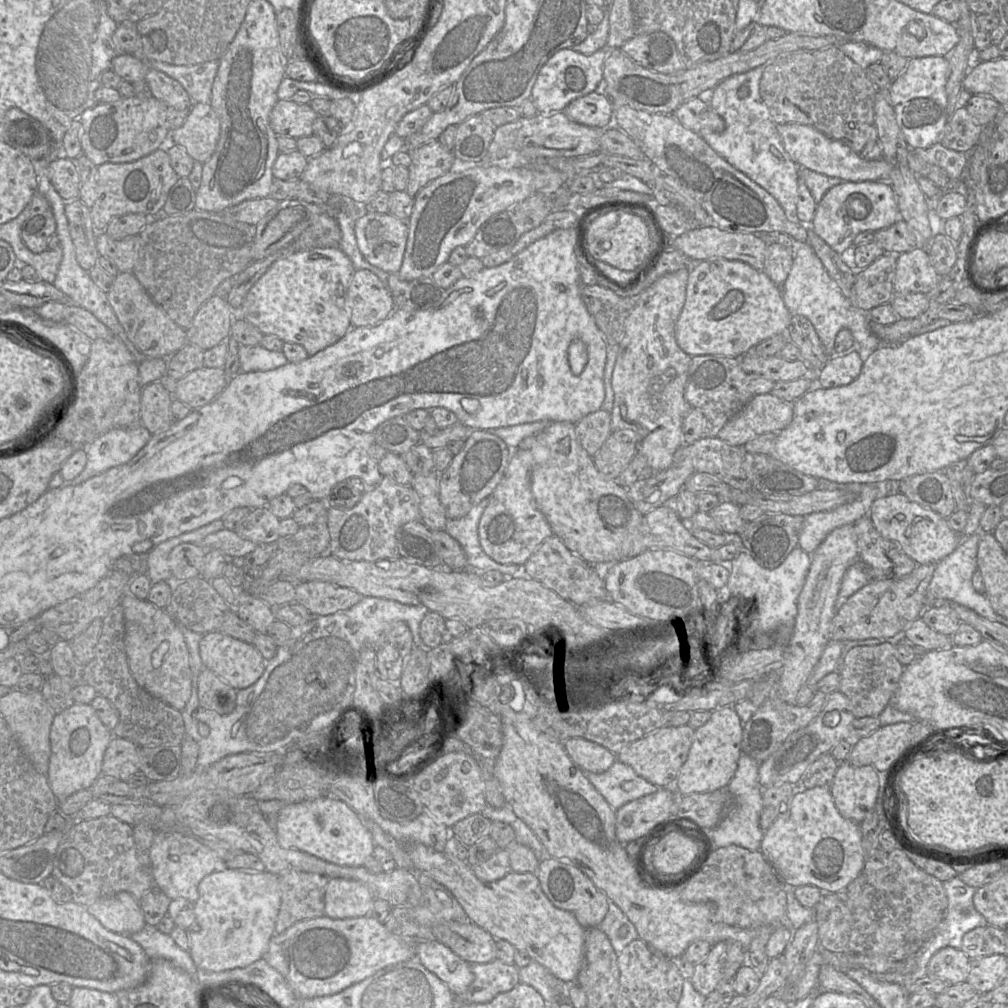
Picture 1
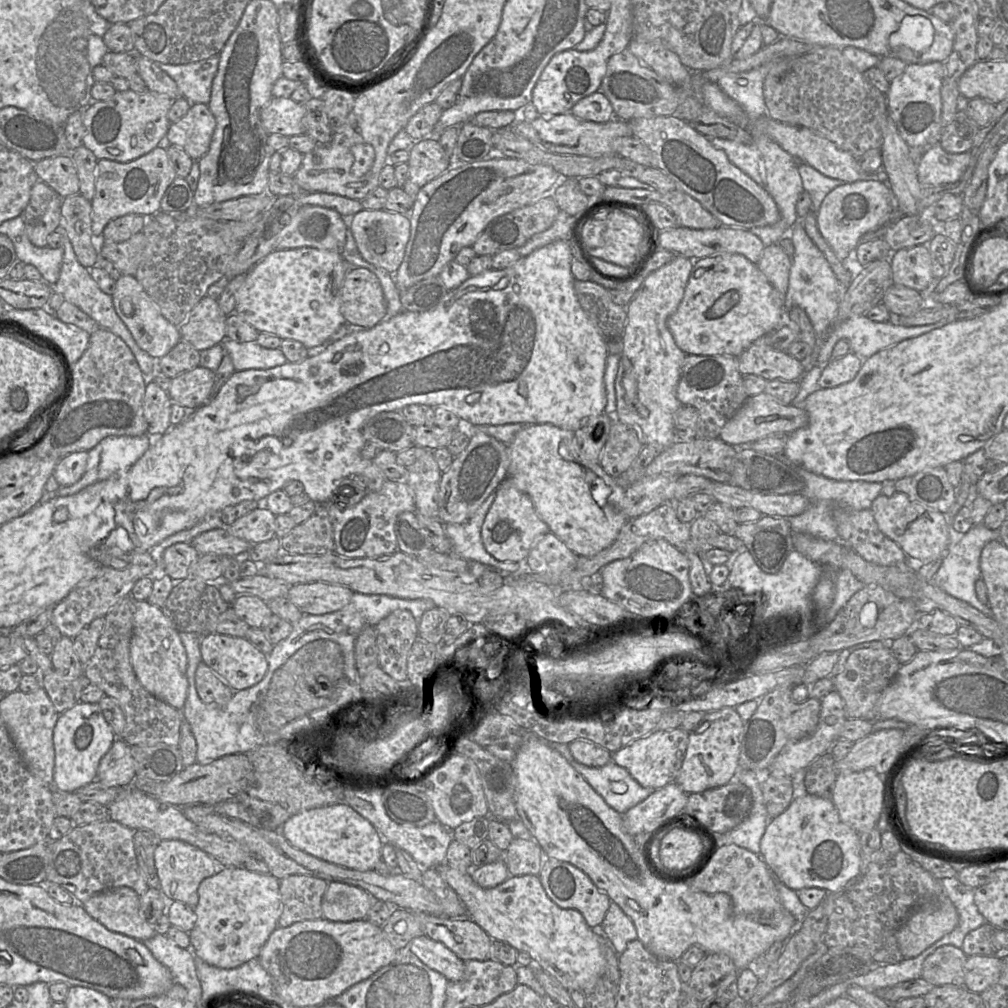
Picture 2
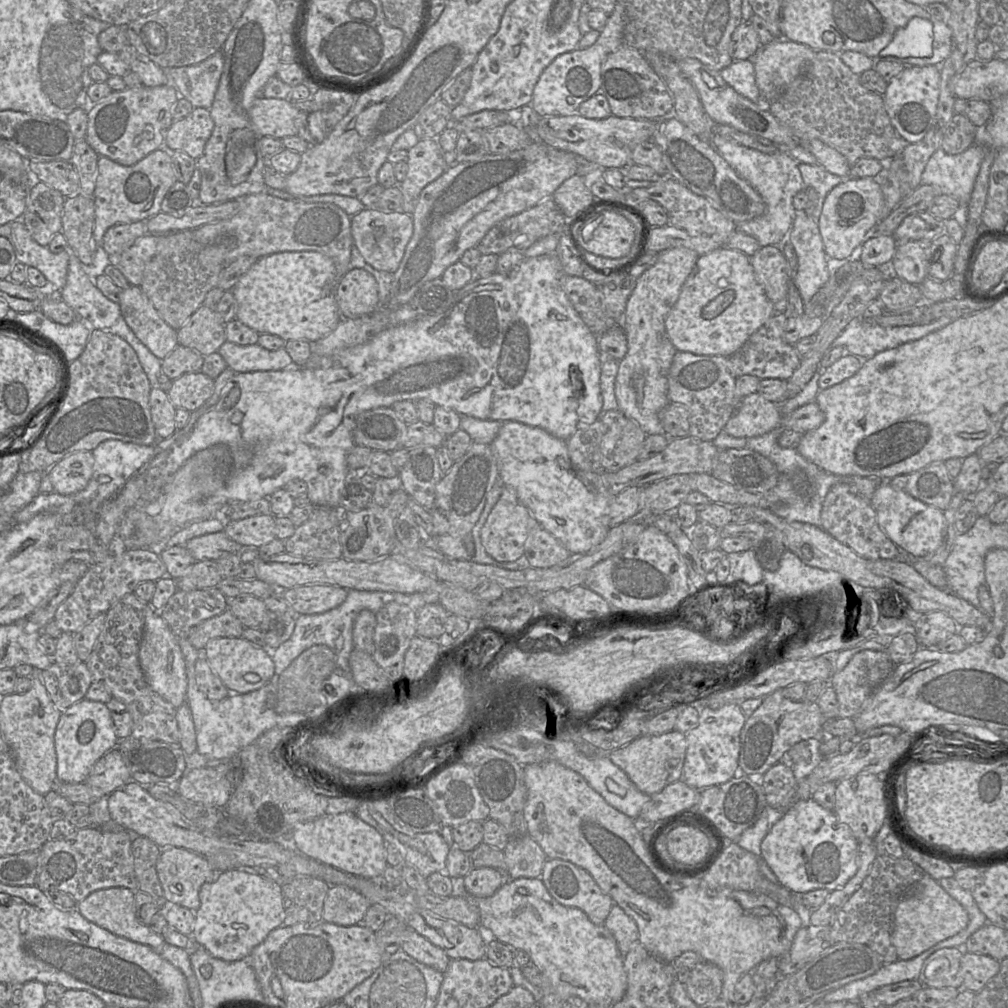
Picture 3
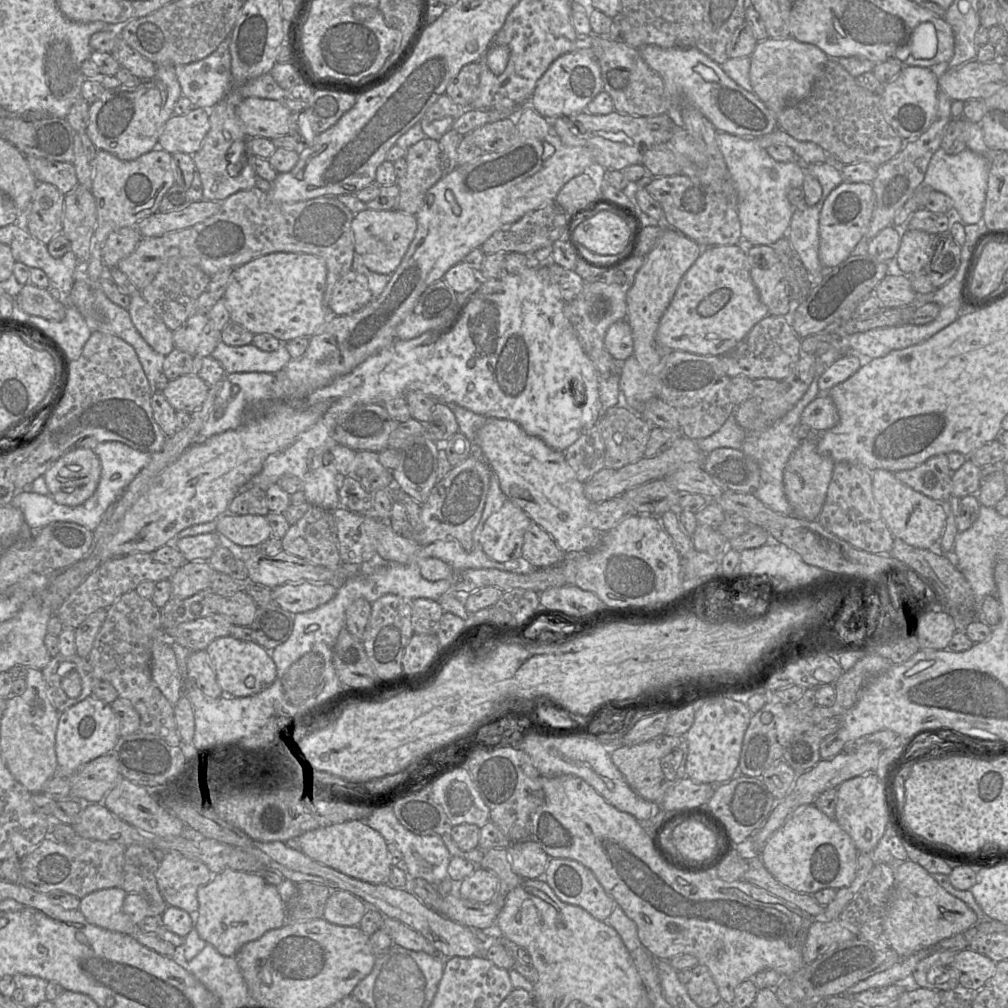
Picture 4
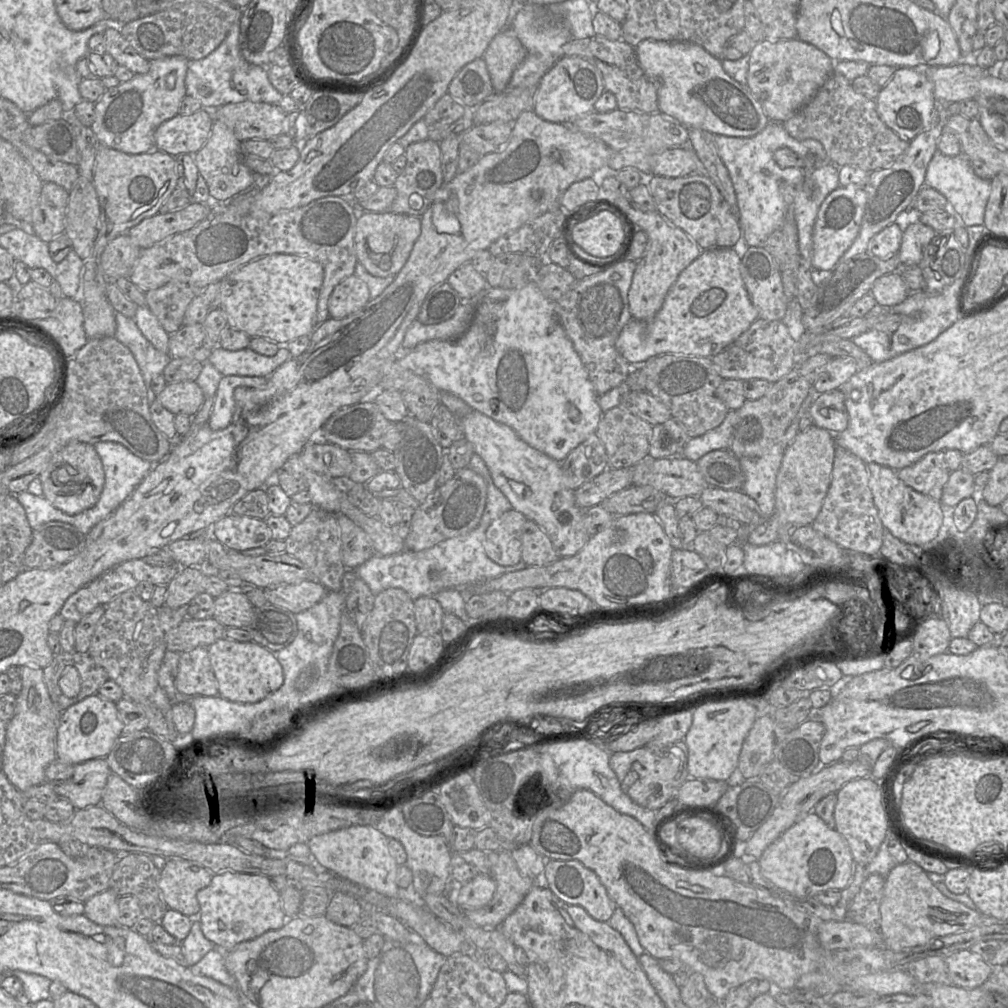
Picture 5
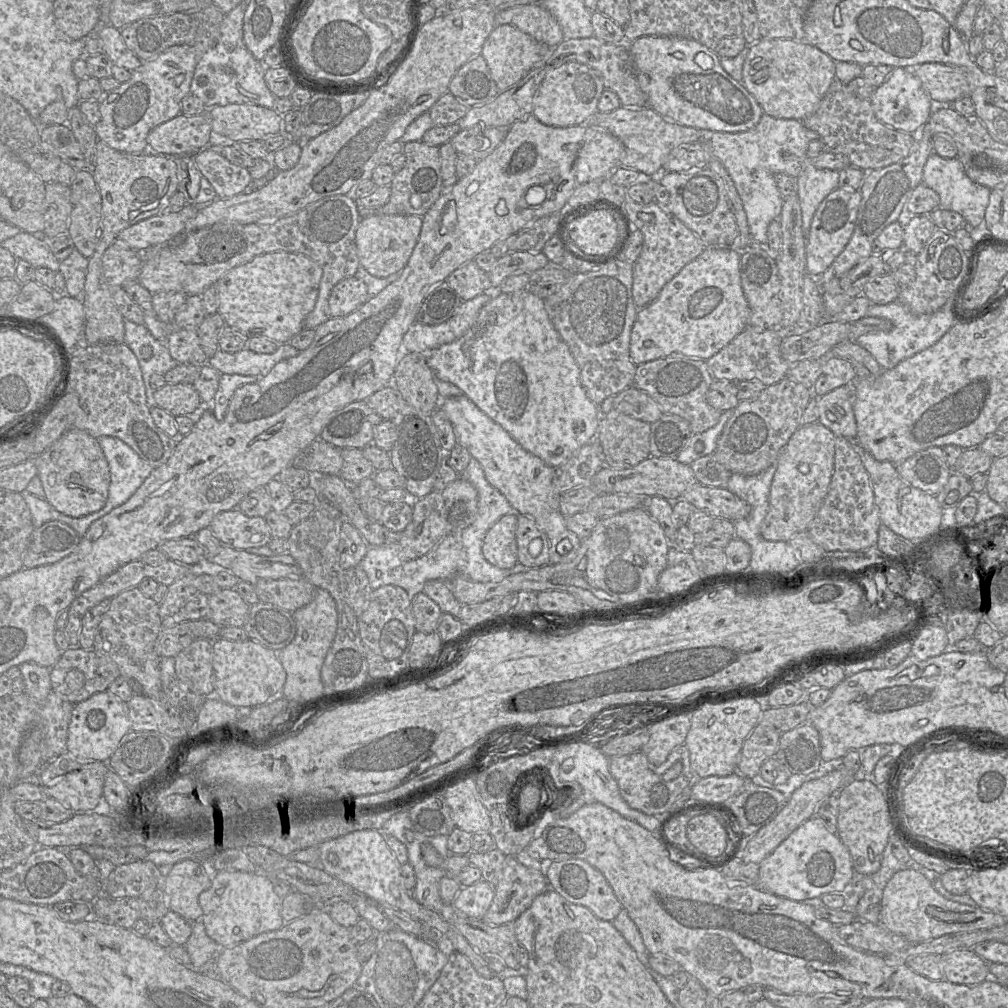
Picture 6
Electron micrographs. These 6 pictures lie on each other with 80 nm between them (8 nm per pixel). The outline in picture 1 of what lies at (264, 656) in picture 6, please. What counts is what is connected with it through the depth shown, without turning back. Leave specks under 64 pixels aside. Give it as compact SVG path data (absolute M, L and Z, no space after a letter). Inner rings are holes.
M220 631L204 634L199 642L199 652L204 667L213 671L236 690L253 685L262 676L266 668L267 661L253 644L235 639Z

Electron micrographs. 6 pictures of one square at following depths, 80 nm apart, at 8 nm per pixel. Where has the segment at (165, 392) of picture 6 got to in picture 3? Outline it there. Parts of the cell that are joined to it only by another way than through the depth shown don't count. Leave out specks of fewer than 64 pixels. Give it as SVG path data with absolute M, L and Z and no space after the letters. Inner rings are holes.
M199 371L183 374L173 380L167 394L174 407L193 412L206 403L213 388L214 380Z

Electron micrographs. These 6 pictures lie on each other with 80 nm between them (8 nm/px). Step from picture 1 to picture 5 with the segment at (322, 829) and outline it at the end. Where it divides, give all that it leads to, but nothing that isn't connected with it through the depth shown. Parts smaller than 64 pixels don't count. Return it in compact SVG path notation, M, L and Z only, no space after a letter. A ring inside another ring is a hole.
M353 825L314 836L307 845L315 862L334 875L375 890L388 898L402 898L417 902L411 890L404 890L396 884L399 865L390 853L388 839L370 825Z

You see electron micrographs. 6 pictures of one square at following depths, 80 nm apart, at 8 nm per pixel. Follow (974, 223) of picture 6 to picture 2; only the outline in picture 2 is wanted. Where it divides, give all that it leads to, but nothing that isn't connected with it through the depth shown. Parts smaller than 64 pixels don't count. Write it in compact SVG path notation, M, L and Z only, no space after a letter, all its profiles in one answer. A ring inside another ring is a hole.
M936 144L919 159L918 180L922 186L954 183L964 174L969 161L969 152L948 153L940 144Z

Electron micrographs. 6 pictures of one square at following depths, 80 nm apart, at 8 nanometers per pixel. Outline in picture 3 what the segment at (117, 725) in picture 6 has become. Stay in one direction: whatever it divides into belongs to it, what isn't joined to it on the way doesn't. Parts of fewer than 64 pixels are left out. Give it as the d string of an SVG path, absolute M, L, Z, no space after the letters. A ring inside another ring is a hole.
M82 699L68 707L61 713L54 735L57 781L83 783L94 764L117 743L115 726L105 703Z

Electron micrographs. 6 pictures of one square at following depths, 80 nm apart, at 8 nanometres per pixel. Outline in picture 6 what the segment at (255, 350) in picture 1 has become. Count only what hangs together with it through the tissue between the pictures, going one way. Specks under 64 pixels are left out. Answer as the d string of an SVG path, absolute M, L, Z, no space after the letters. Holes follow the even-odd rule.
M289 343L279 344L271 354L256 353L247 348L236 353L218 350L207 364L220 374L238 374L262 378L280 361L295 357L300 353Z

